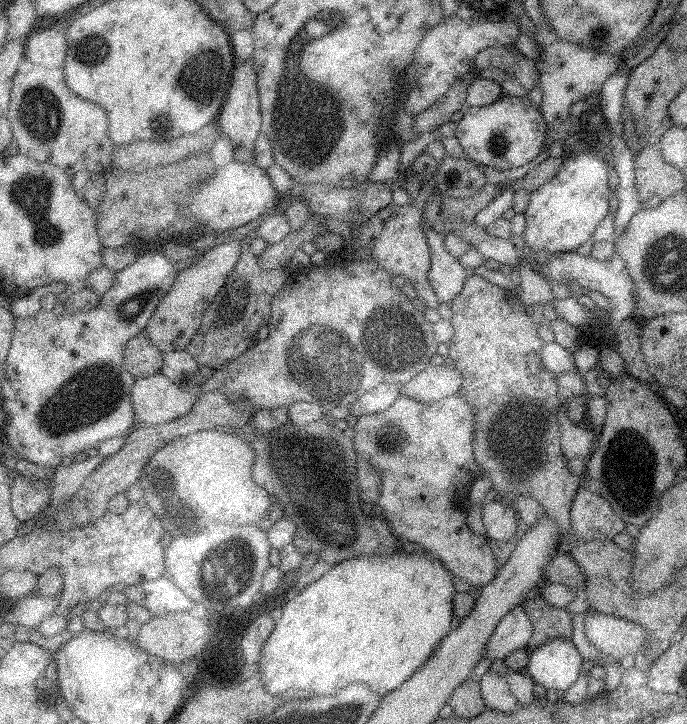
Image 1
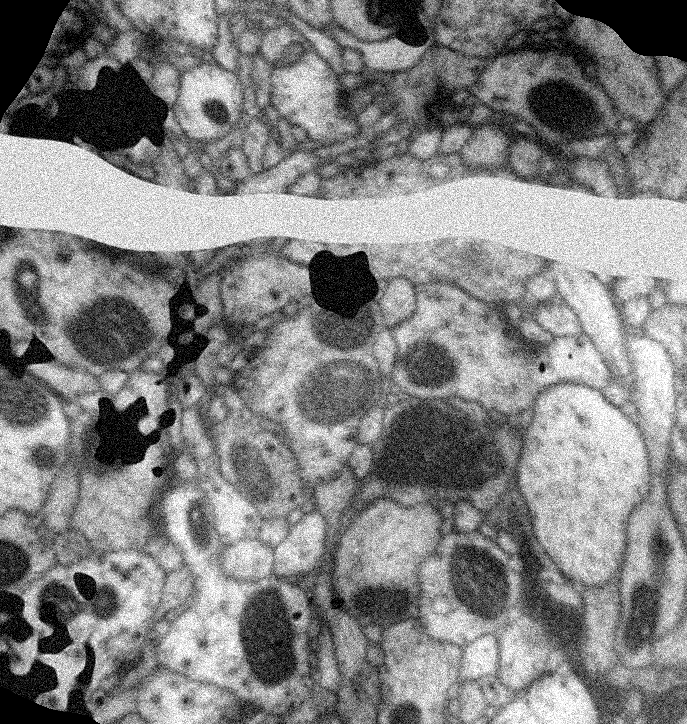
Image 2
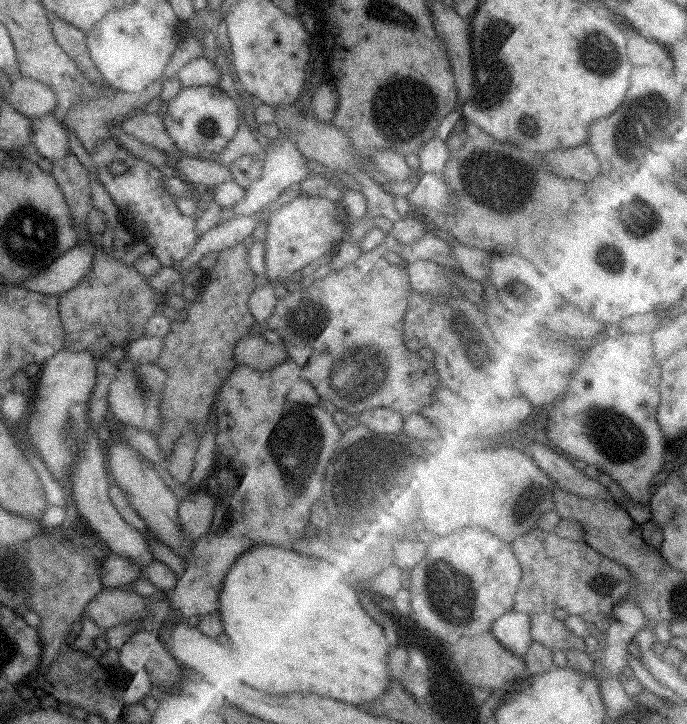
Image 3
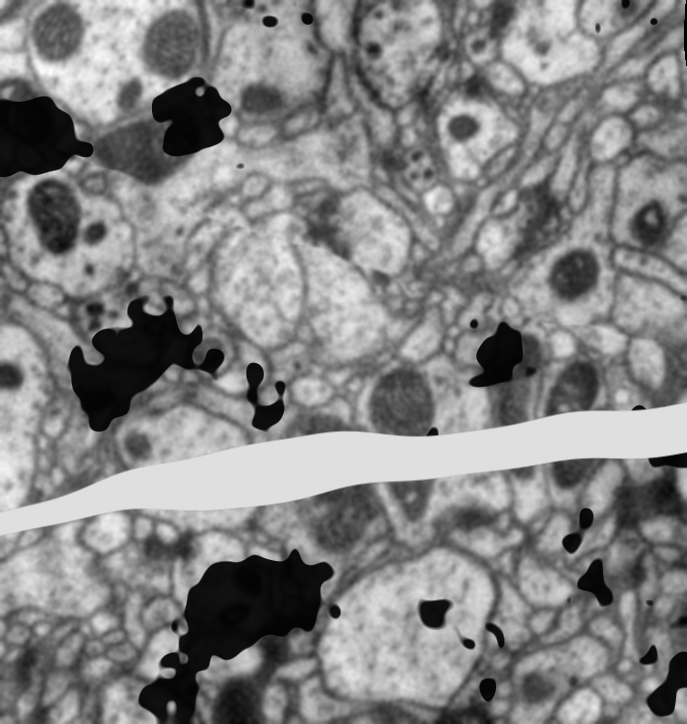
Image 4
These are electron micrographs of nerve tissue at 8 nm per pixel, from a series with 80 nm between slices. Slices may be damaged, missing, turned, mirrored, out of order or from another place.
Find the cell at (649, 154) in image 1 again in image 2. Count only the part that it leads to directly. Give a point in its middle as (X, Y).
(309, 3)

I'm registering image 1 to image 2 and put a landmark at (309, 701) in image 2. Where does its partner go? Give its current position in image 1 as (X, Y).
(35, 470)

